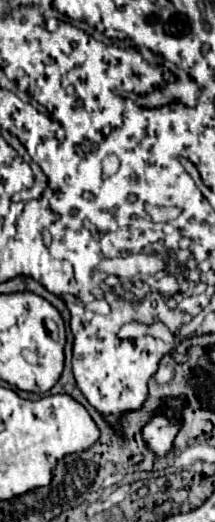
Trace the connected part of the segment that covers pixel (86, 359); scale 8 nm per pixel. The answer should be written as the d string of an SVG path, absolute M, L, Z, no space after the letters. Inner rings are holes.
M68 304L68 310L72 314L72 334L74 334L74 356L72 356L72 370L78 388L94 406L104 420L110 424L110 428L124 436L122 420L120 416L124 412L142 410L144 402L148 400L148 380L158 368L158 362L164 354L168 354L174 344L164 344L162 340L156 340L152 336L144 336L138 340L120 340L118 330L122 324L114 316L102 316L96 314L84 304Z

